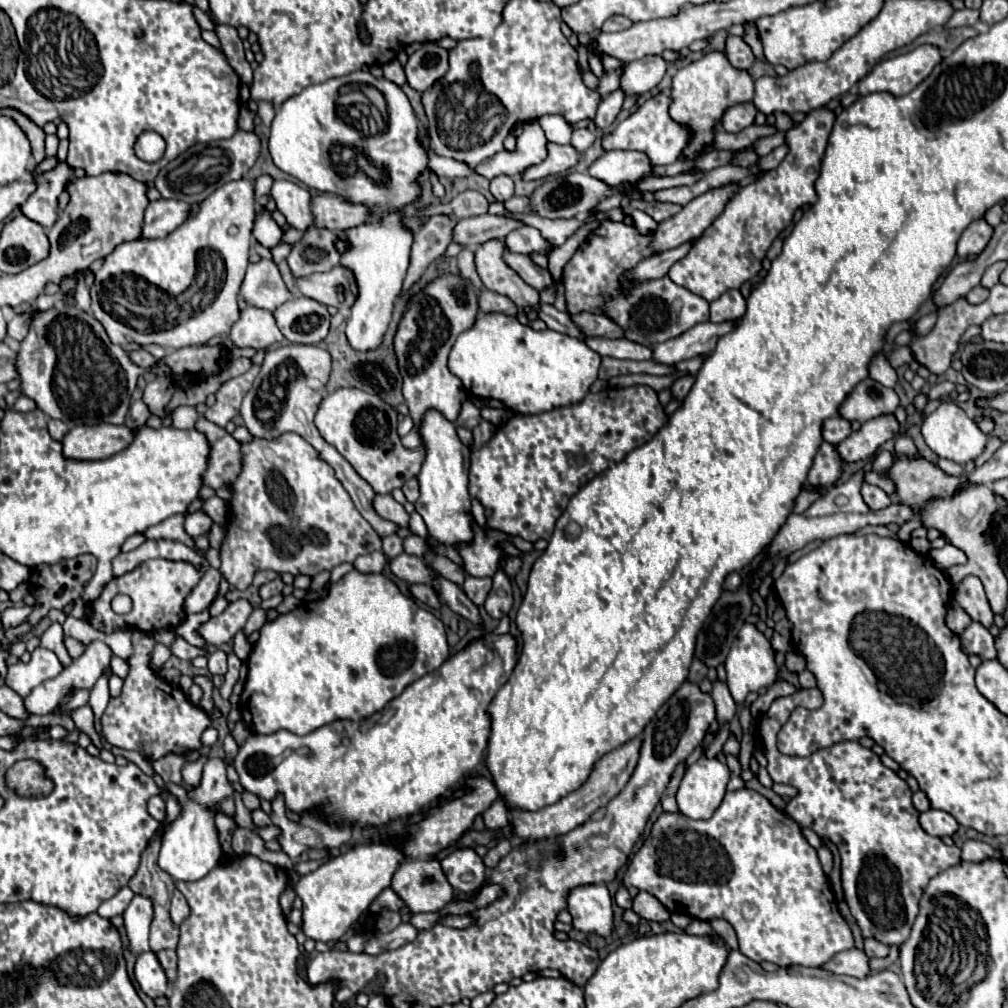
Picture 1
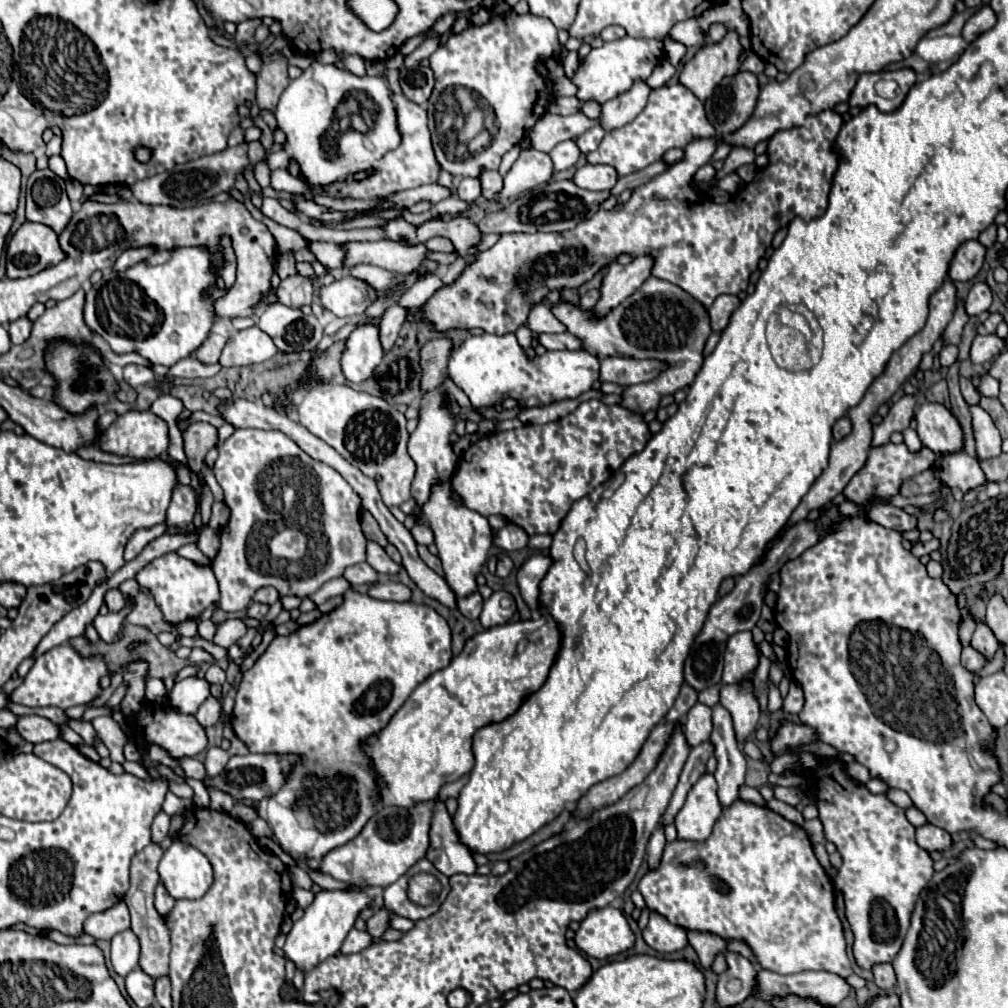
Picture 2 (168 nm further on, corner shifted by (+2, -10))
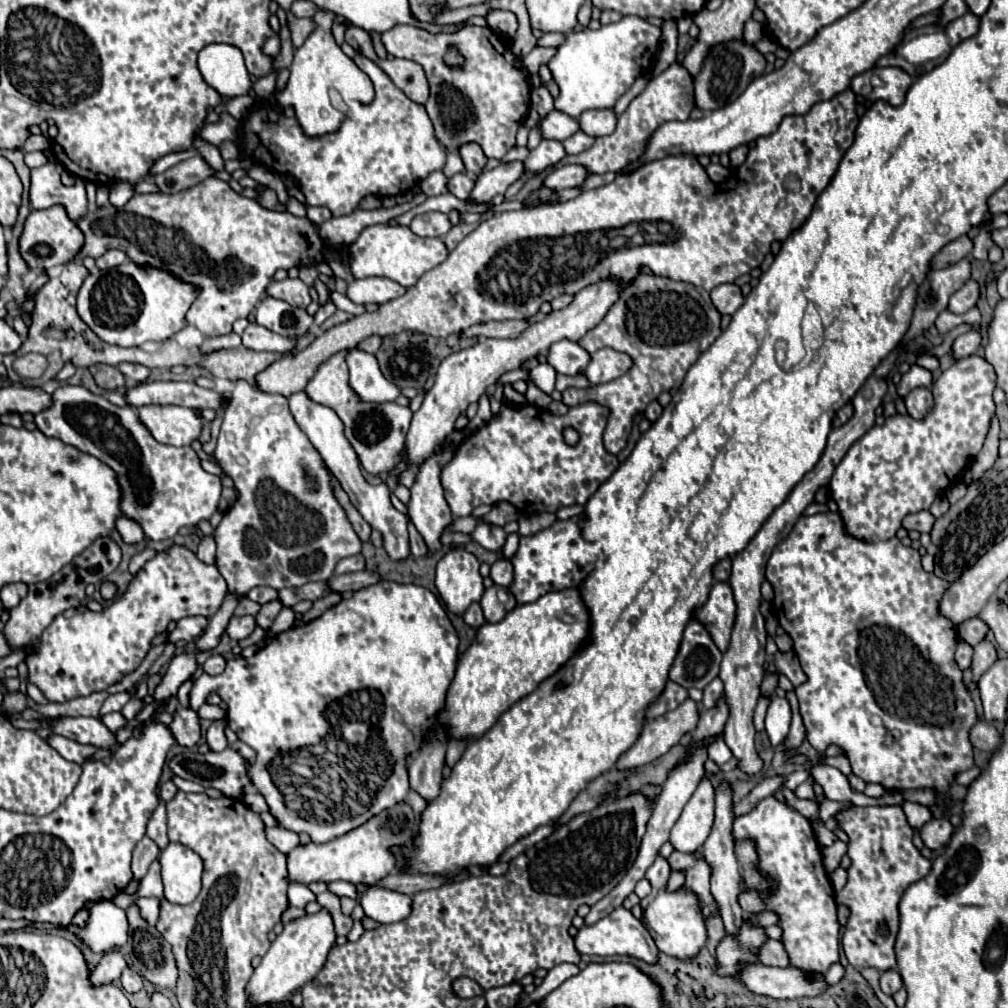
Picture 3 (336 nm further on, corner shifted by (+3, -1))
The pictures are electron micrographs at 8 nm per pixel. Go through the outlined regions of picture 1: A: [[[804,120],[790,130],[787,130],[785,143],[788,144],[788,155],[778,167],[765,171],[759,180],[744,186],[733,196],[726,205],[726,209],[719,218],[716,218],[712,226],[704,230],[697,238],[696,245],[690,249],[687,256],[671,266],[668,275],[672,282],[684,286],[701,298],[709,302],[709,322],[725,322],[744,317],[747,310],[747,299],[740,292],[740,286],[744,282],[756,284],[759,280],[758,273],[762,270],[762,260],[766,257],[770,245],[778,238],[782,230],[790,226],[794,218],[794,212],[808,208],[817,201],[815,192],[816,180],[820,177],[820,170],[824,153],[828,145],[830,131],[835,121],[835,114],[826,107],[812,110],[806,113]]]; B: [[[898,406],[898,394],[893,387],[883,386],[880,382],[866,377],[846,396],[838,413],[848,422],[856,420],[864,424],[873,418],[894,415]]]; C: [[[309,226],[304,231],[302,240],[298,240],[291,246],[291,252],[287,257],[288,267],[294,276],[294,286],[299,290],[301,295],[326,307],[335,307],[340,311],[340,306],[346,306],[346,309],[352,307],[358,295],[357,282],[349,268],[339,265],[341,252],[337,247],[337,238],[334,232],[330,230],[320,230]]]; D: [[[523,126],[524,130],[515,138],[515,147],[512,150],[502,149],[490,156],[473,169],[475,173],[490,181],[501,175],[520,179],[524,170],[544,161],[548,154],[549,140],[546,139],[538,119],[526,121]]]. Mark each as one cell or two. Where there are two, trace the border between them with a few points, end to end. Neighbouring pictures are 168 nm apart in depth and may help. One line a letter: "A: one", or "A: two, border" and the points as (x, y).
A: two, border (738, 289), (728, 289), (709, 303)
B: one
C: two, border (339, 265), (327, 271), (294, 277)
D: one

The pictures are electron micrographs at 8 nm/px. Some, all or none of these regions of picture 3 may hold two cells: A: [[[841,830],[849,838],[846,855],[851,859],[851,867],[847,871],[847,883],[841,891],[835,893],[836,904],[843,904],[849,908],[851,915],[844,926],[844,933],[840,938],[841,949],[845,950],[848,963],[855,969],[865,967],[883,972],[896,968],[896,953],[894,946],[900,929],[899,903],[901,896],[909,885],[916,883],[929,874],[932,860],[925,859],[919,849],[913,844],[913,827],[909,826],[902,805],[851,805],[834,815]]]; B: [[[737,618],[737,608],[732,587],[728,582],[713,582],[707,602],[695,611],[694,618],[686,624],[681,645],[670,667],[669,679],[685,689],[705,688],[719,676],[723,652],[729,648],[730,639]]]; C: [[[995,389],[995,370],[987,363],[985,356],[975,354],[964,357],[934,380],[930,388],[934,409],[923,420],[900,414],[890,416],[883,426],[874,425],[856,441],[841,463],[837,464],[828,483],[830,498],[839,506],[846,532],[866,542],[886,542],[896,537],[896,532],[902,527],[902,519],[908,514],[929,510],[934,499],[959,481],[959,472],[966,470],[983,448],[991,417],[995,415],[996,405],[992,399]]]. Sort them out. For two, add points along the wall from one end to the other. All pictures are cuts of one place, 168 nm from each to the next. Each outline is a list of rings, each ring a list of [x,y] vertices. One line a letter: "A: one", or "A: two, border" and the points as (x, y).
A: one
B: two, border (694, 618), (697, 618), (704, 625), (712, 640), (722, 652)
C: one

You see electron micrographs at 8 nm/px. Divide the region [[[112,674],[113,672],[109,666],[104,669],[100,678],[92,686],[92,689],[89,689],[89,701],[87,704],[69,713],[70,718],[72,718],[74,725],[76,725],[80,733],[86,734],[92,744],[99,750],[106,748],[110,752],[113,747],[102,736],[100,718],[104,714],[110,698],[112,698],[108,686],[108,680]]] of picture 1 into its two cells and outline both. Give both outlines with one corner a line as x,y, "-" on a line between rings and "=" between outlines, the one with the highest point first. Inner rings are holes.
109,666
108,668
104,669
104,672
102,672
100,678
97,680
97,682
95,682
94,686
92,686
92,689
89,689
89,701
87,702
94,714
95,730
100,737
103,747
107,750
110,750
110,752
112,751
113,747
111,744
108,744
108,742
104,740
104,736
102,736
102,726
100,726
100,718
102,717
102,714
104,714
110,698
112,698
110,696
108,686
108,680
112,674
113,672
=
87,703
85,706
78,707
78,709
76,708
72,710
69,715
78,731
86,734
88,738
90,738
92,744
94,744
99,750
102,750
104,747
97,731
95,730
94,714
90,705

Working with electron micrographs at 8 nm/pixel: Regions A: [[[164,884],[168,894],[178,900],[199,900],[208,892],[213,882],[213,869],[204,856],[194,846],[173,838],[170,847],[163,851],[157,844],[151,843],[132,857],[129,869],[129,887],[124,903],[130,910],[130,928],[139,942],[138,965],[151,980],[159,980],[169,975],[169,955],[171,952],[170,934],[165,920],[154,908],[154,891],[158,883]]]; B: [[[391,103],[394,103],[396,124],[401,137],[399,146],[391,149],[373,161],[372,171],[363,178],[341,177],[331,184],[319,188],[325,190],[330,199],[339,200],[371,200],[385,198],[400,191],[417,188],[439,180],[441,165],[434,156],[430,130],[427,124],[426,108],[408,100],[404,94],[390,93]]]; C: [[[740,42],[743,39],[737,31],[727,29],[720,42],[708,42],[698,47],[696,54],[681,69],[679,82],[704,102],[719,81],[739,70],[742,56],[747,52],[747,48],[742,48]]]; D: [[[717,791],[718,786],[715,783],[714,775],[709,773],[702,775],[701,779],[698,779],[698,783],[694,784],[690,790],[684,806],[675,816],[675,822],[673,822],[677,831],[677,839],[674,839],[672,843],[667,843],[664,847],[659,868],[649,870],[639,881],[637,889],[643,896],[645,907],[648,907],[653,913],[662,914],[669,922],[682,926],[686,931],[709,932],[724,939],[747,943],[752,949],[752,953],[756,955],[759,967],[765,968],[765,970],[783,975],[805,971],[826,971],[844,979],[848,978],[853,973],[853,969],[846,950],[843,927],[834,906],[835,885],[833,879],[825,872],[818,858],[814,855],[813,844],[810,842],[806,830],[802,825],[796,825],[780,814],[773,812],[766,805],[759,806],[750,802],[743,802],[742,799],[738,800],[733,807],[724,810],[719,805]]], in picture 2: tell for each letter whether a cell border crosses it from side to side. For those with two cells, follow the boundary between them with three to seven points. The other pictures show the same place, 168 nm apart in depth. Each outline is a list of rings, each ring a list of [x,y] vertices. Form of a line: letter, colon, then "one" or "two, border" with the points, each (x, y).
A: two, border (163, 851), (157, 865), (157, 874), (160, 881)
B: one
C: one
D: two, border (723, 809), (707, 838), (702, 841), (677, 839)

